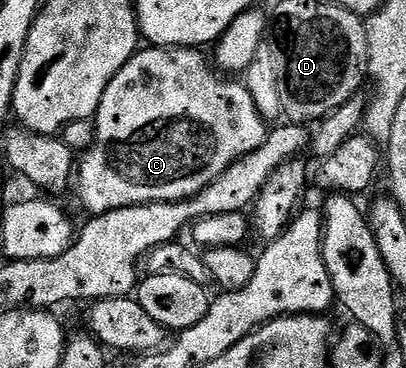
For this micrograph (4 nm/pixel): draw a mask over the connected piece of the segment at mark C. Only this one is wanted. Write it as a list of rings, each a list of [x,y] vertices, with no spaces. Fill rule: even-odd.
[[[145,46],[125,63],[123,70],[119,70],[119,74],[115,74],[115,78],[111,78],[111,82],[97,107],[97,115],[95,117],[97,132],[94,135],[94,142],[90,145],[88,151],[80,157],[79,167],[75,172],[77,187],[79,186],[77,196],[81,199],[82,206],[89,211],[89,214],[100,214],[126,208],[127,206],[139,206],[140,204],[189,200],[195,194],[202,192],[211,182],[215,182],[219,178],[219,174],[226,172],[236,160],[251,154],[255,150],[259,150],[259,146],[263,146],[267,135],[267,122],[259,114],[259,110],[255,110],[255,100],[251,98],[251,94],[246,90],[244,83],[240,79],[230,78],[228,75],[215,70],[210,61],[209,65],[205,61],[205,54],[204,51],[196,48],[155,48]]]

